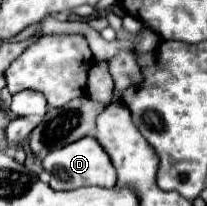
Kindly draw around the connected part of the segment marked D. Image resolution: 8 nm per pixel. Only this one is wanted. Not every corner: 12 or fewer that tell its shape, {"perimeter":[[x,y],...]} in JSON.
{"perimeter":[[92,136],[42,160],[54,190],[118,180],[110,156]]}

